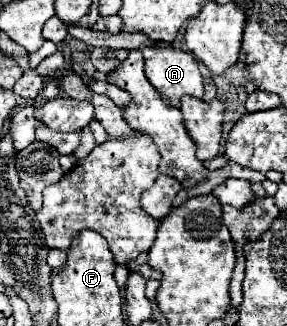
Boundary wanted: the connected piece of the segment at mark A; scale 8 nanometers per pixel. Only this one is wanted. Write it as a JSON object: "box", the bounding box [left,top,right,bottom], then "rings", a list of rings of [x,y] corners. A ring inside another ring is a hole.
{"box":[141,45,203,107],"rings":[[[163,45],[143,47],[141,51],[147,79],[171,101],[171,105],[179,107],[183,95],[203,97],[203,77],[197,61],[189,53]]]}

